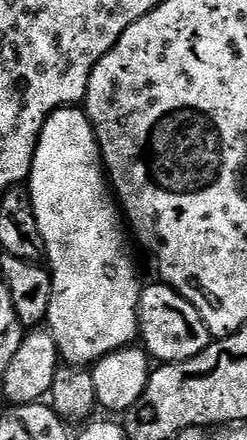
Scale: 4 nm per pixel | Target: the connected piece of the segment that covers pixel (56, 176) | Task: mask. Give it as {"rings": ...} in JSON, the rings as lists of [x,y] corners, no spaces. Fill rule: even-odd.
{"rings":[[[83,108],[56,109],[46,119],[32,160],[30,192],[38,231],[42,231],[44,240],[46,265],[52,275],[46,328],[54,335],[61,358],[69,366],[88,367],[114,351],[129,348],[140,332],[142,280],[128,246],[130,233],[121,206],[110,188],[104,162],[100,159],[96,132]]]}

